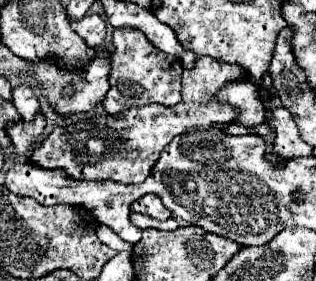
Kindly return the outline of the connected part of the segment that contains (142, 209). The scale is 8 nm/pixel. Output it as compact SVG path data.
M155 193L153 195L143 195L139 201L135 201L131 205L131 209L137 211L137 213L143 213L143 215L161 219L161 221L165 221L167 217L171 217L171 211L163 205L161 197L155 197Z

